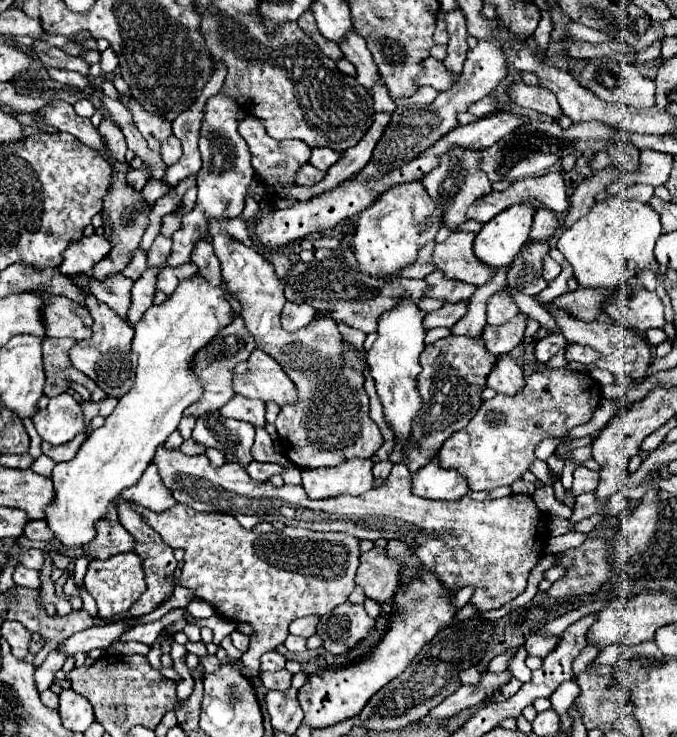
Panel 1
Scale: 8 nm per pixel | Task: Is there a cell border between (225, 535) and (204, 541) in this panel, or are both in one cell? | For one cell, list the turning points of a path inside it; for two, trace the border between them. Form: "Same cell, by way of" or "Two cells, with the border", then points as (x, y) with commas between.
Same cell, by way of (215, 535)

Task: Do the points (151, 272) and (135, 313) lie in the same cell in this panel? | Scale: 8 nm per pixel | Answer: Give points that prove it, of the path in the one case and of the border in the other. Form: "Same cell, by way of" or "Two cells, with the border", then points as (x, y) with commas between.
Same cell, by way of (135, 311)

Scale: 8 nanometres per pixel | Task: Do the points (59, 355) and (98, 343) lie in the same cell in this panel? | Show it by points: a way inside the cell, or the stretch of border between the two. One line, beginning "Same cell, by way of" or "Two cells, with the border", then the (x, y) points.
Two cells, with the border (76, 341), (76, 344), (69, 350), (71, 364), (79, 372), (85, 374), (88, 379), (94, 380), (103, 389), (106, 397)

